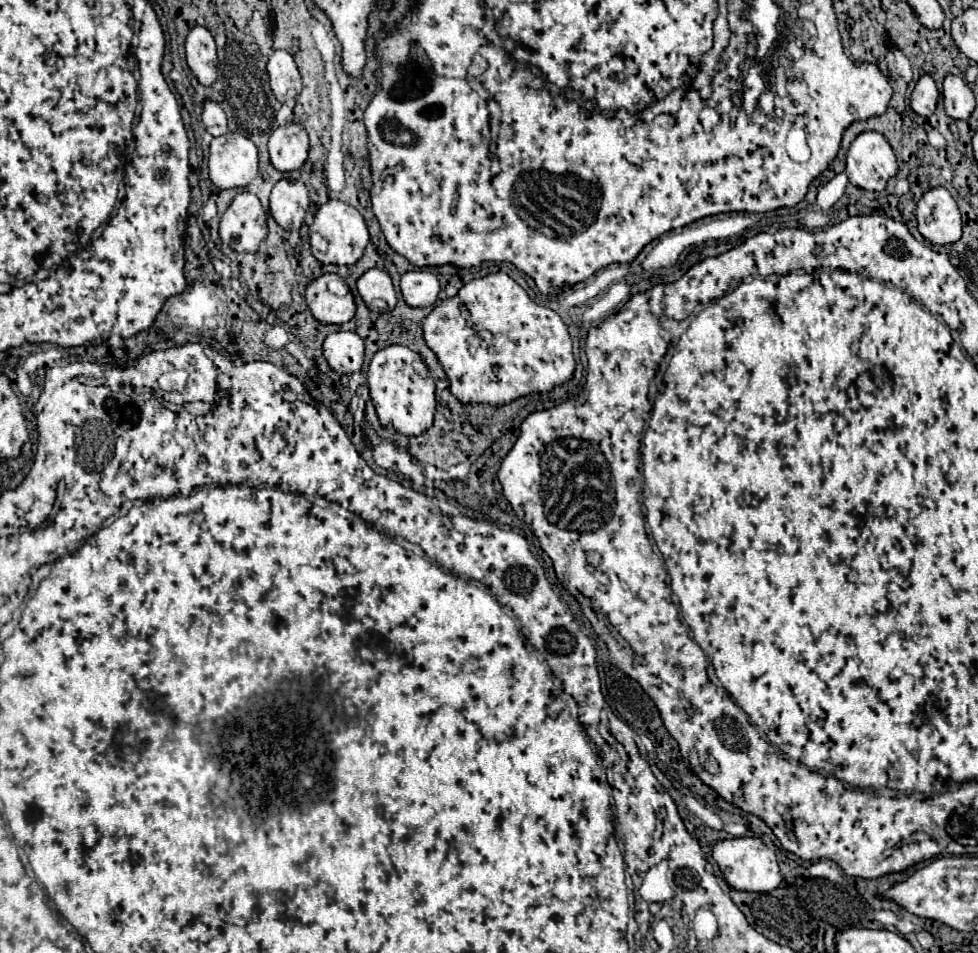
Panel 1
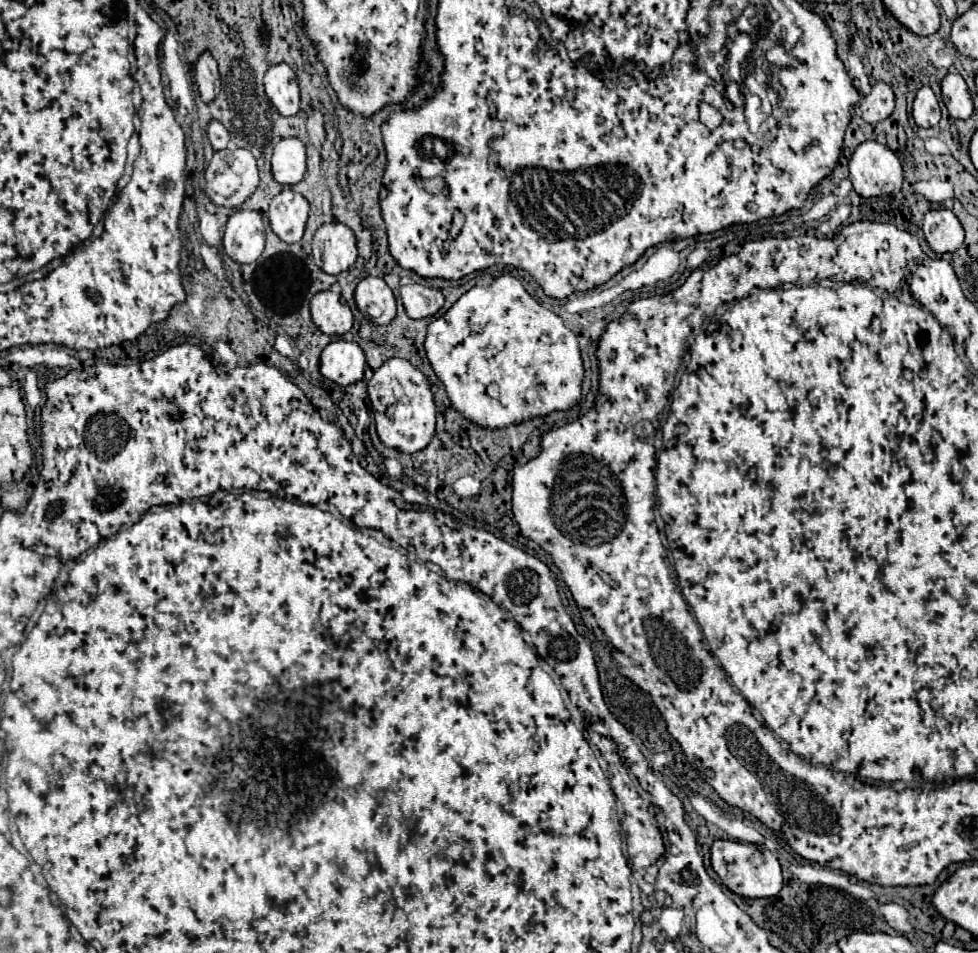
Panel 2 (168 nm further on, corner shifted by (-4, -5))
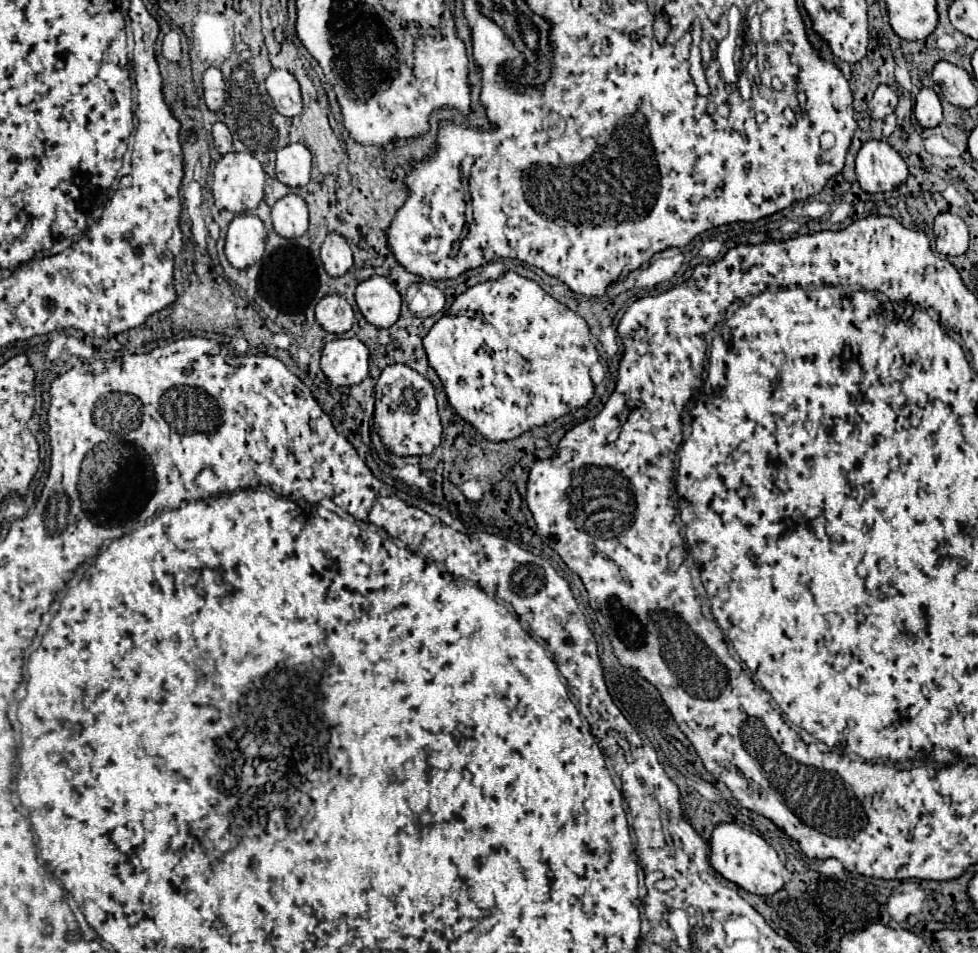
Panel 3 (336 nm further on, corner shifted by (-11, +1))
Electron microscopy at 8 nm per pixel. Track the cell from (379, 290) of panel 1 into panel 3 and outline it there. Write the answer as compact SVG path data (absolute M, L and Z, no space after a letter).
M371 276L361 282L355 292L355 300L365 320L379 328L389 328L397 322L401 312L401 296L397 288L383 276Z

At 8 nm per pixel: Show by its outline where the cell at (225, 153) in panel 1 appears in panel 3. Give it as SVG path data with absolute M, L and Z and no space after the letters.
M229 152L229 154L221 156L221 160L213 168L211 190L213 190L213 198L215 198L217 208L231 210L235 214L243 212L243 210L251 210L263 198L263 190L265 190L263 166L259 164L259 160L251 152Z

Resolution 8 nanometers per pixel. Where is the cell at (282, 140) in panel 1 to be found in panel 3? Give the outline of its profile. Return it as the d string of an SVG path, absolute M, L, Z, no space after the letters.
M289 144L277 152L277 180L287 186L305 186L311 174L311 152L305 144Z

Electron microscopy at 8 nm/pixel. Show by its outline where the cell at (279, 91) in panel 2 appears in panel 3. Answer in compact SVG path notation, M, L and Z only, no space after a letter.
M273 70L267 78L267 92L273 98L275 110L283 116L301 114L301 90L297 78L289 70Z

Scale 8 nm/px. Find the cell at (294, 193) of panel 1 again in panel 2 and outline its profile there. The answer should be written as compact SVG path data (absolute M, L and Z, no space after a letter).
M290 188L282 190L270 202L268 218L270 218L272 232L288 244L298 242L304 234L304 226L308 220L308 208L310 206L302 194L296 194Z

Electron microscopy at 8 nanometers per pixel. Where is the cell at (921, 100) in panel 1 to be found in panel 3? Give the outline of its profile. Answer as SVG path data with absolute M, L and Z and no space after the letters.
M923 88L915 100L915 118L923 128L933 128L943 120L943 108L939 96L931 88Z

